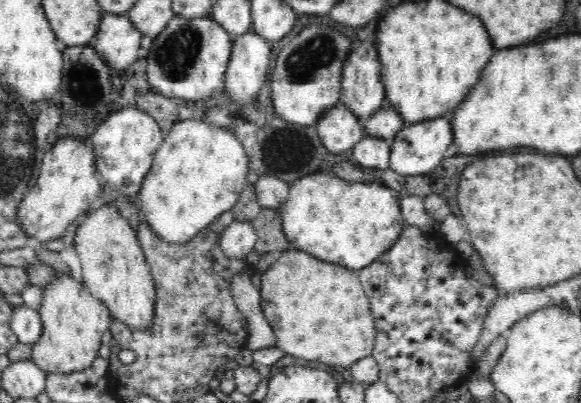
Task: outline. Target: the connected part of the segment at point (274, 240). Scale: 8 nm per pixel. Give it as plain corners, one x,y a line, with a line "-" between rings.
262,209
250,222
258,235
255,251
264,255
270,252
284,253
292,246
283,233
281,215
274,209

